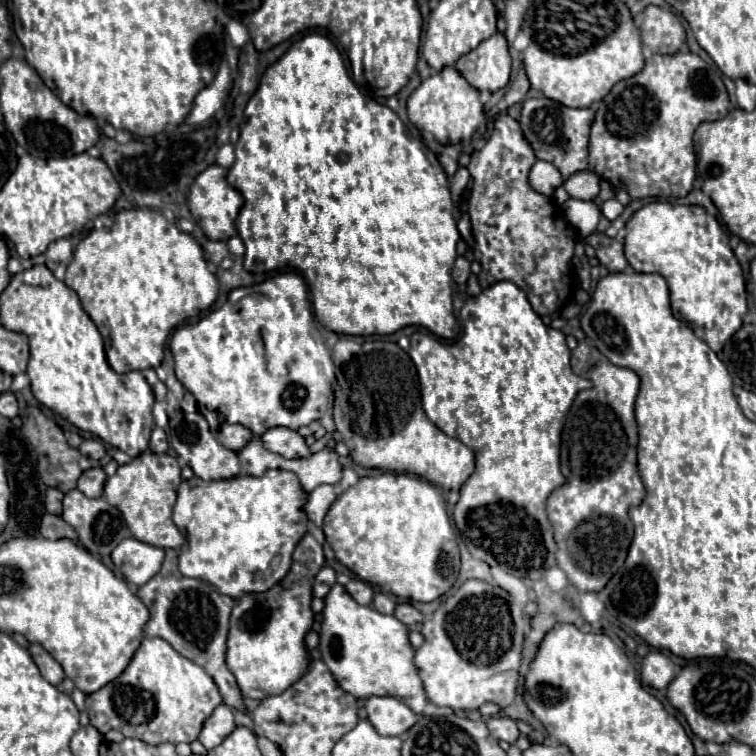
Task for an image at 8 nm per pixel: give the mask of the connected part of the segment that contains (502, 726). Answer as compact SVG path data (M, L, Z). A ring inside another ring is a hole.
M495 715L487 719L487 729L495 739L503 739L507 743L515 743L519 739L519 729L517 723L511 717L503 717L503 715Z

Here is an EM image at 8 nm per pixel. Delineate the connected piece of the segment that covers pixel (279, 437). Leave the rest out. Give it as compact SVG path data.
M275 427L275 429L267 429L267 433L261 435L265 447L271 453L277 453L285 459L295 459L295 457L309 457L311 451L305 445L305 439L287 427Z

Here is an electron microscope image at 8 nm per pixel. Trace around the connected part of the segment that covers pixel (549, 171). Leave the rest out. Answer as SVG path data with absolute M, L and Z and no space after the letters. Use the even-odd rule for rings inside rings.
M537 161L531 167L529 173L529 183L535 191L551 197L555 193L557 187L563 185L563 175L559 173L559 169L555 169L555 165L551 165L549 161Z

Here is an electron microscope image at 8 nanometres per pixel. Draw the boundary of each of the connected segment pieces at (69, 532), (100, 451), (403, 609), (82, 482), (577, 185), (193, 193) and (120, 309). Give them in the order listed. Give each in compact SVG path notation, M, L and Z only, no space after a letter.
M45 513L43 515L39 533L41 533L41 537L51 539L51 541L55 541L55 539L71 539L71 541L77 541L75 529L71 529L71 525L67 525L59 515L51 515L51 513Z
M87 439L87 441L83 441L83 443L79 445L79 451L81 451L85 457L91 457L91 459L95 459L95 461L99 461L99 459L105 457L105 447L103 447L103 443L97 441L97 439Z
M397 603L393 615L395 615L399 621L403 621L405 625L411 625L411 623L419 623L419 621L423 621L423 615L421 615L411 603Z
M95 467L95 469L87 469L81 477L79 477L79 483L77 483L77 489L81 493L85 493L87 497L101 497L103 495L103 485L107 481L107 475L101 467Z
M579 171L575 175L571 175L565 181L565 191L573 197L573 199L583 199L583 201L593 201L599 195L599 175L587 171Z
M209 165L203 173L199 173L199 177L195 177L189 191L189 211L193 219L199 223L199 227L203 229L203 233L213 241L227 241L237 235L235 219L239 215L239 209L243 207L241 193L227 183L225 175L227 169L219 165Z
M149 207L121 209L113 215L113 225L99 231L91 231L79 241L71 263L67 265L65 285L77 291L79 301L91 321L97 325L103 341L109 365L117 373L133 369L157 367L163 359L163 345L175 325L207 309L217 299L217 277L209 271L201 245L189 235L167 221L161 211Z

